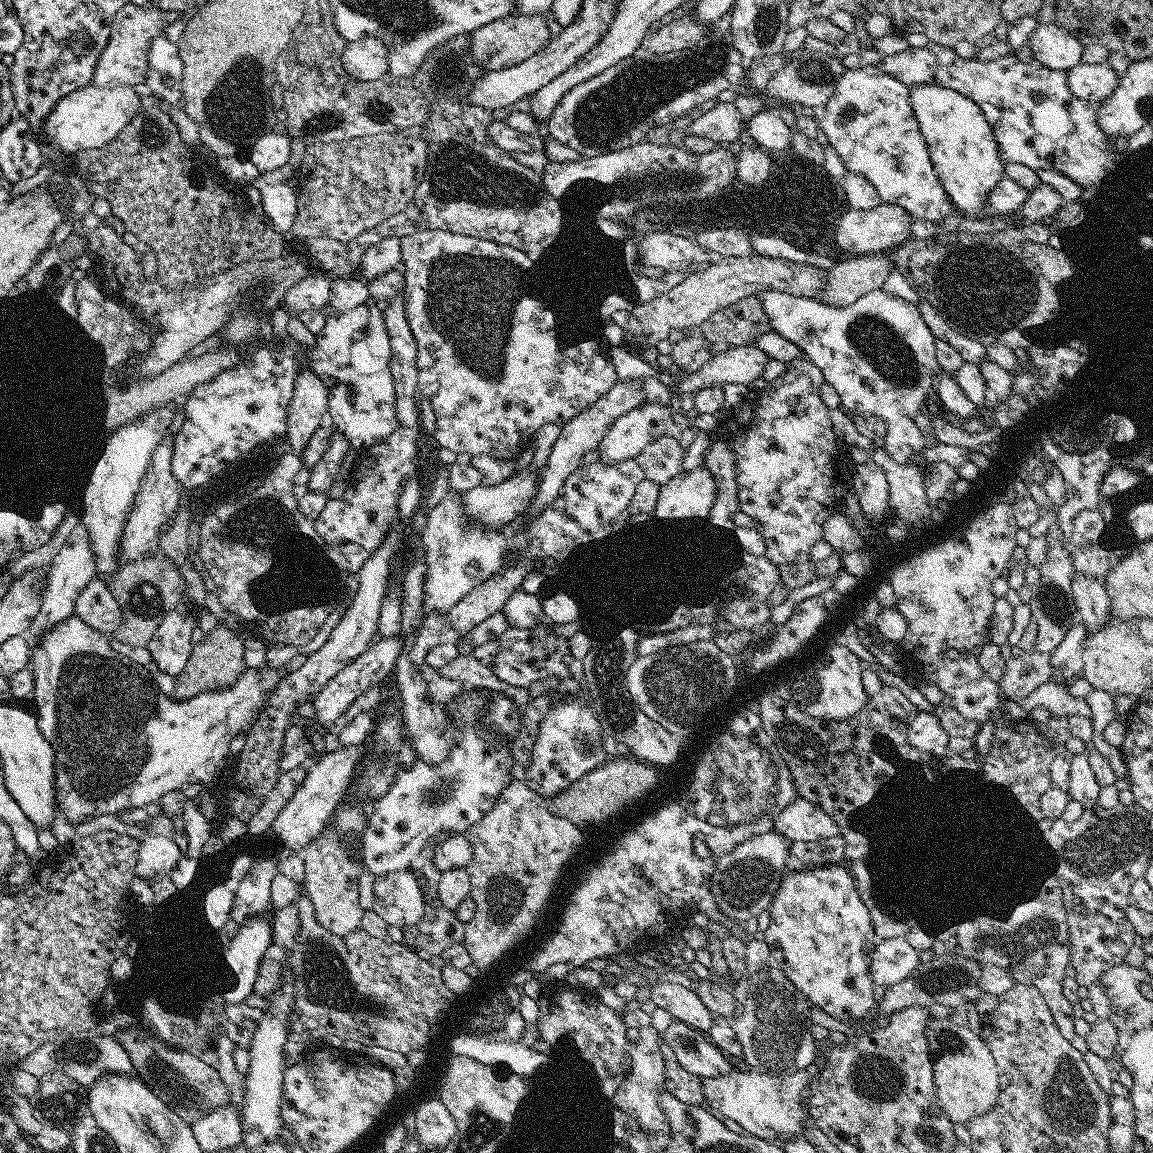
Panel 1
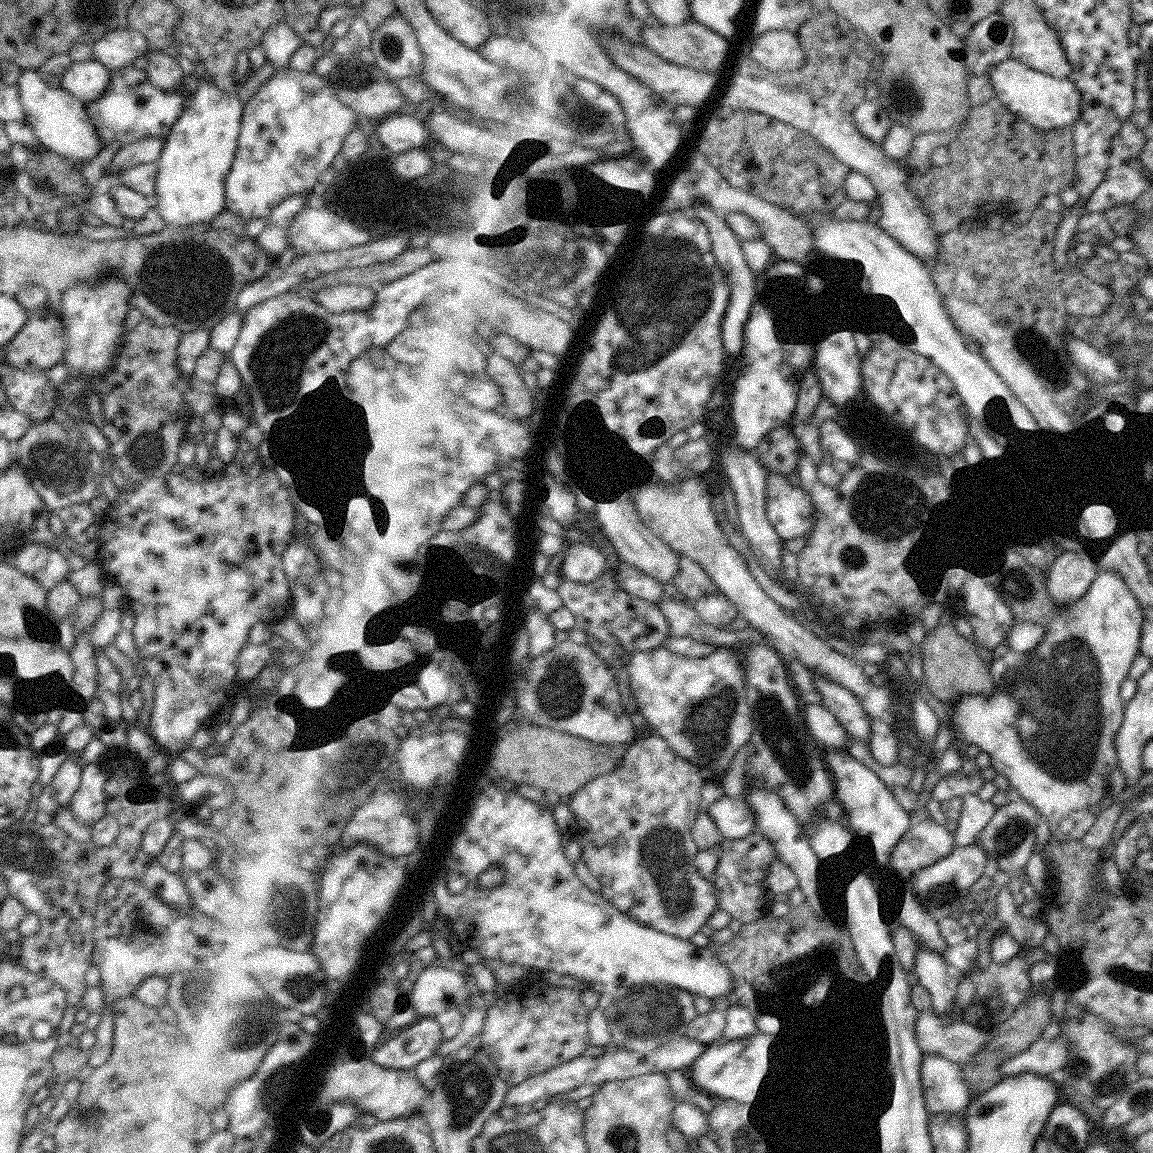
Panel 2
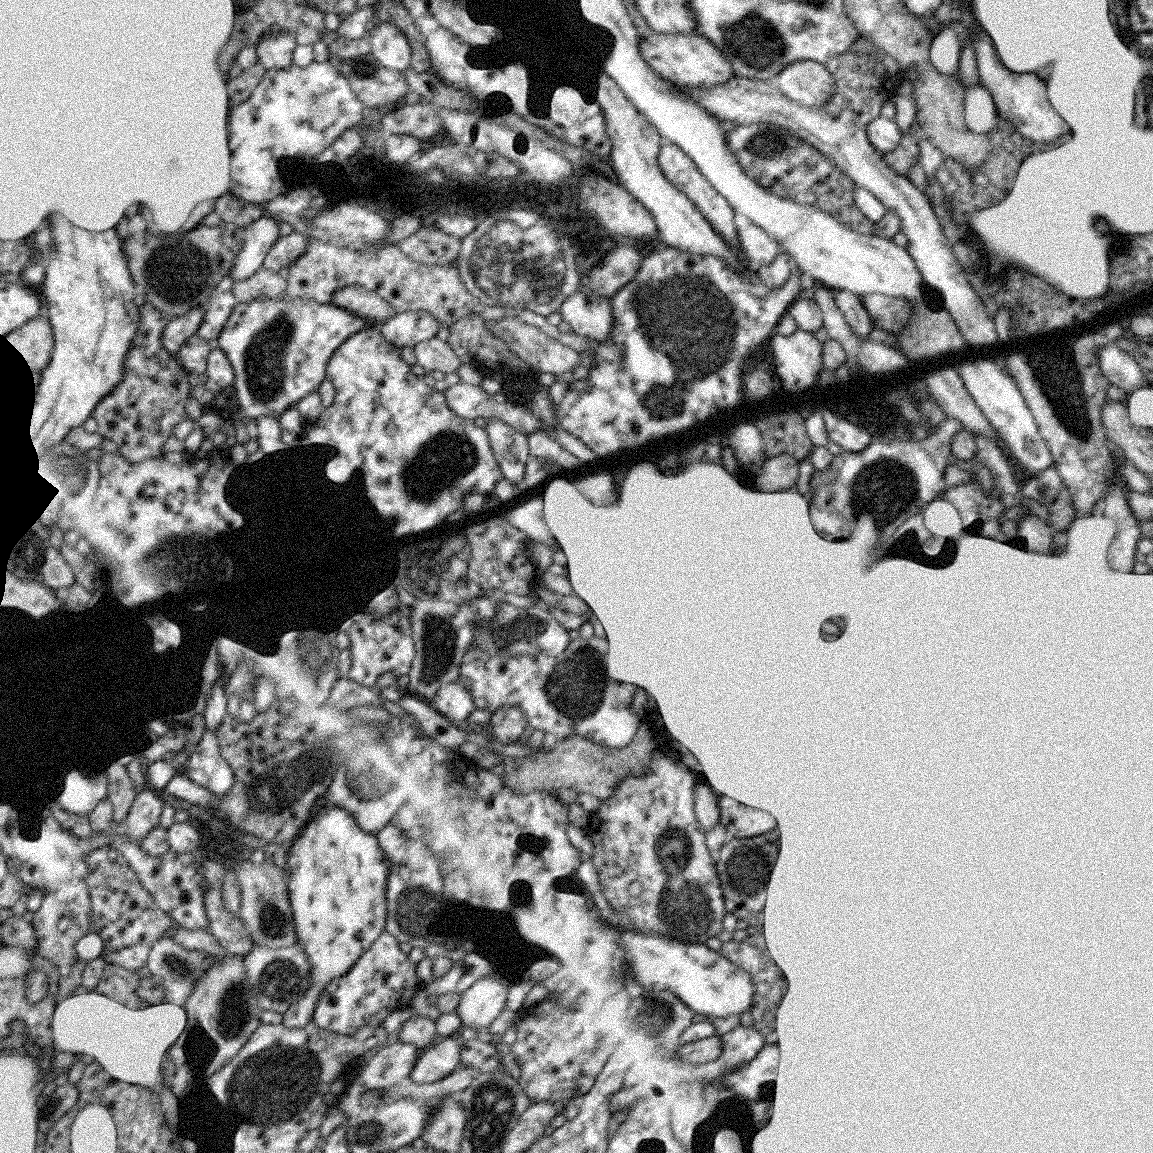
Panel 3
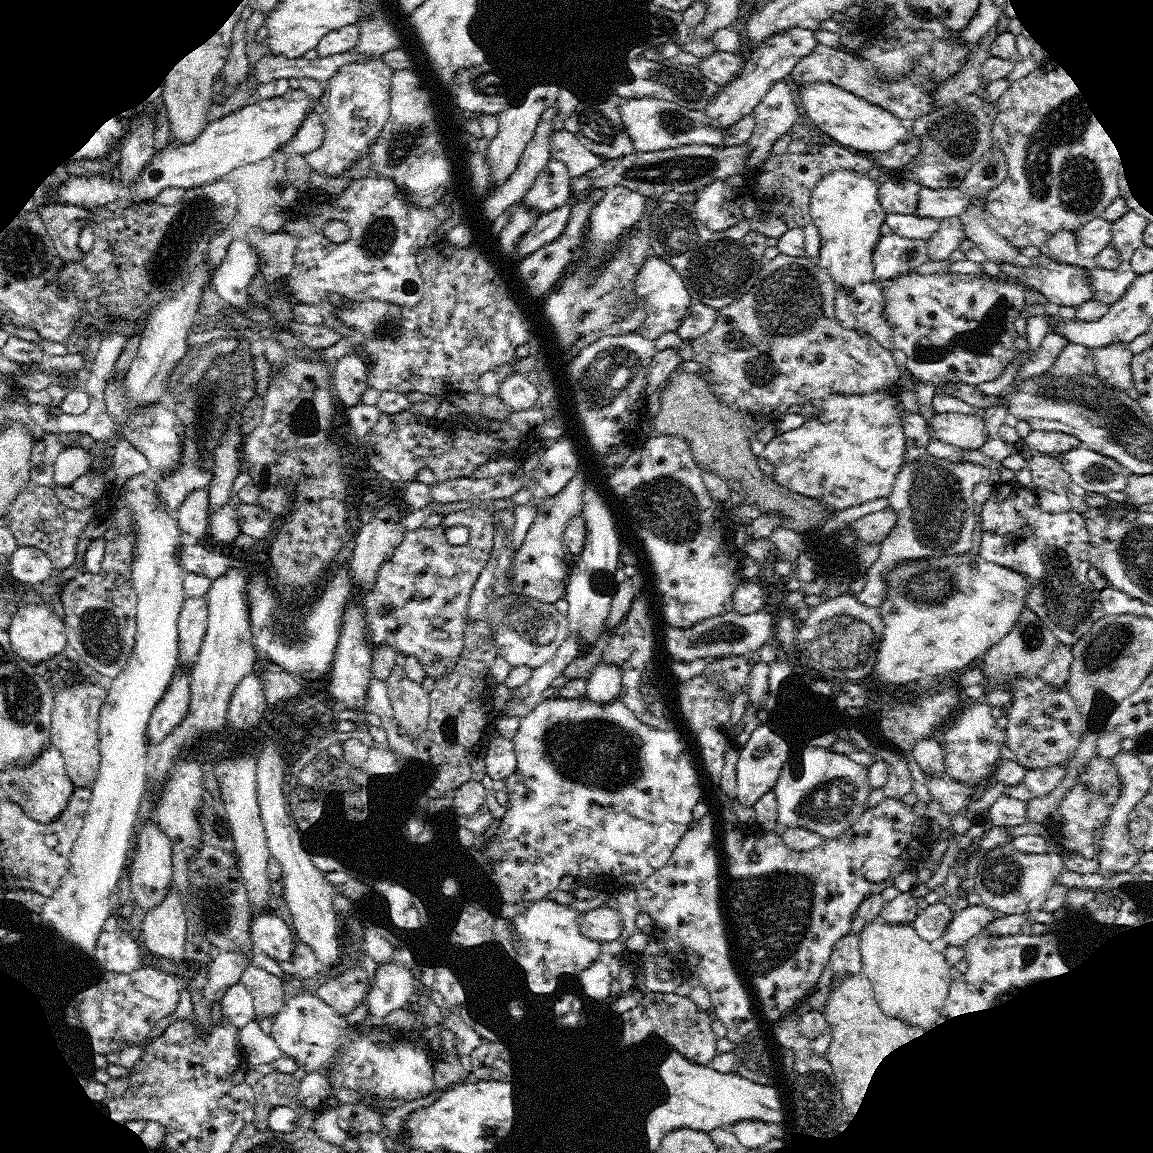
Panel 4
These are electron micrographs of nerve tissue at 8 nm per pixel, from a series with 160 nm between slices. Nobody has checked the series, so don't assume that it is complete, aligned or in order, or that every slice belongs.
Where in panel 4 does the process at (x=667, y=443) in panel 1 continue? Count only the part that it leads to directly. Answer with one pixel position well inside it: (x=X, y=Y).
(x=592, y=792)

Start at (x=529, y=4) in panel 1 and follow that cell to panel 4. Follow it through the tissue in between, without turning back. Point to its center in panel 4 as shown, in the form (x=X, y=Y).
(x=42, y=788)

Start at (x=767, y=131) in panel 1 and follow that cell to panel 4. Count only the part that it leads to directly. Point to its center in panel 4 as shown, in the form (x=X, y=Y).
(x=270, y=934)

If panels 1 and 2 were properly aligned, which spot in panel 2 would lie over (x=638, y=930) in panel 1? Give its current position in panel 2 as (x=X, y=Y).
(x=461, y=928)

